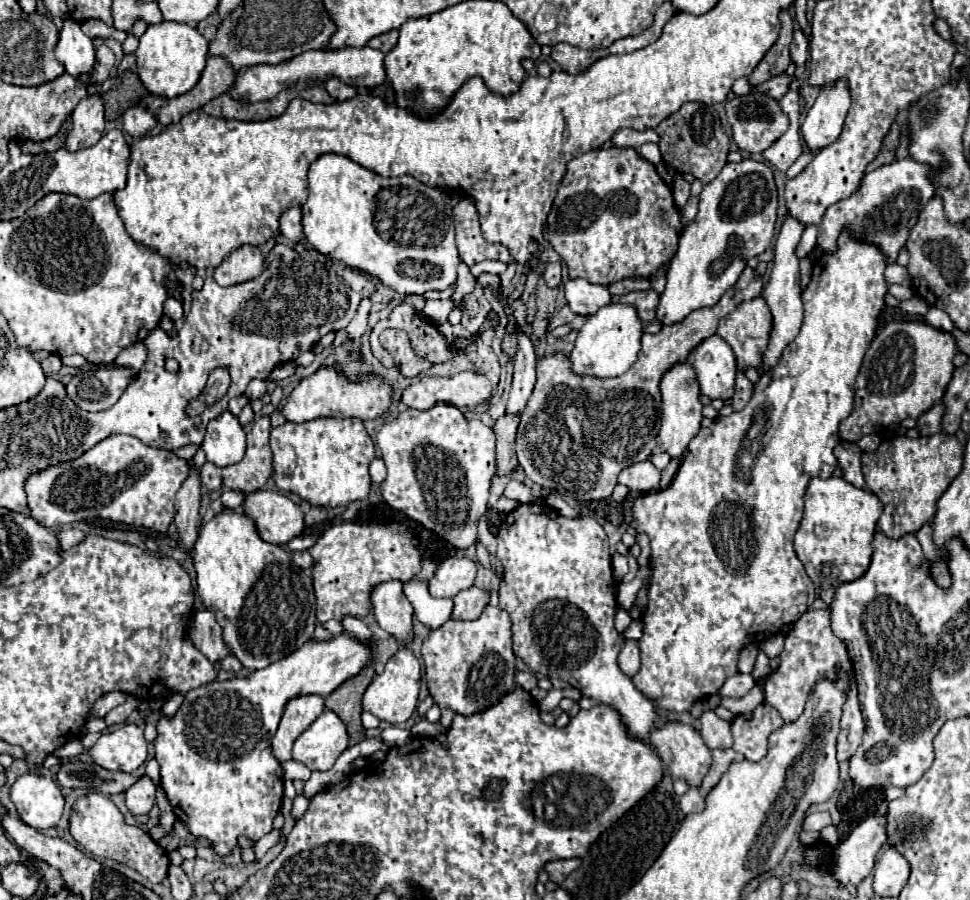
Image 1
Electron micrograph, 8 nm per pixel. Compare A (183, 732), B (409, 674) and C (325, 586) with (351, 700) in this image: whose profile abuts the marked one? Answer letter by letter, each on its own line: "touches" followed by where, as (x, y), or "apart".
A: touches (348, 679)
B: touches (365, 691)
C: apart

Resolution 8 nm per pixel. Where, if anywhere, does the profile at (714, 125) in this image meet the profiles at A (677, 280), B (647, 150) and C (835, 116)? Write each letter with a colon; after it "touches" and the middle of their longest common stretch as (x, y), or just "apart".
A: touches (716, 176)
B: touches (659, 152)
C: apart

